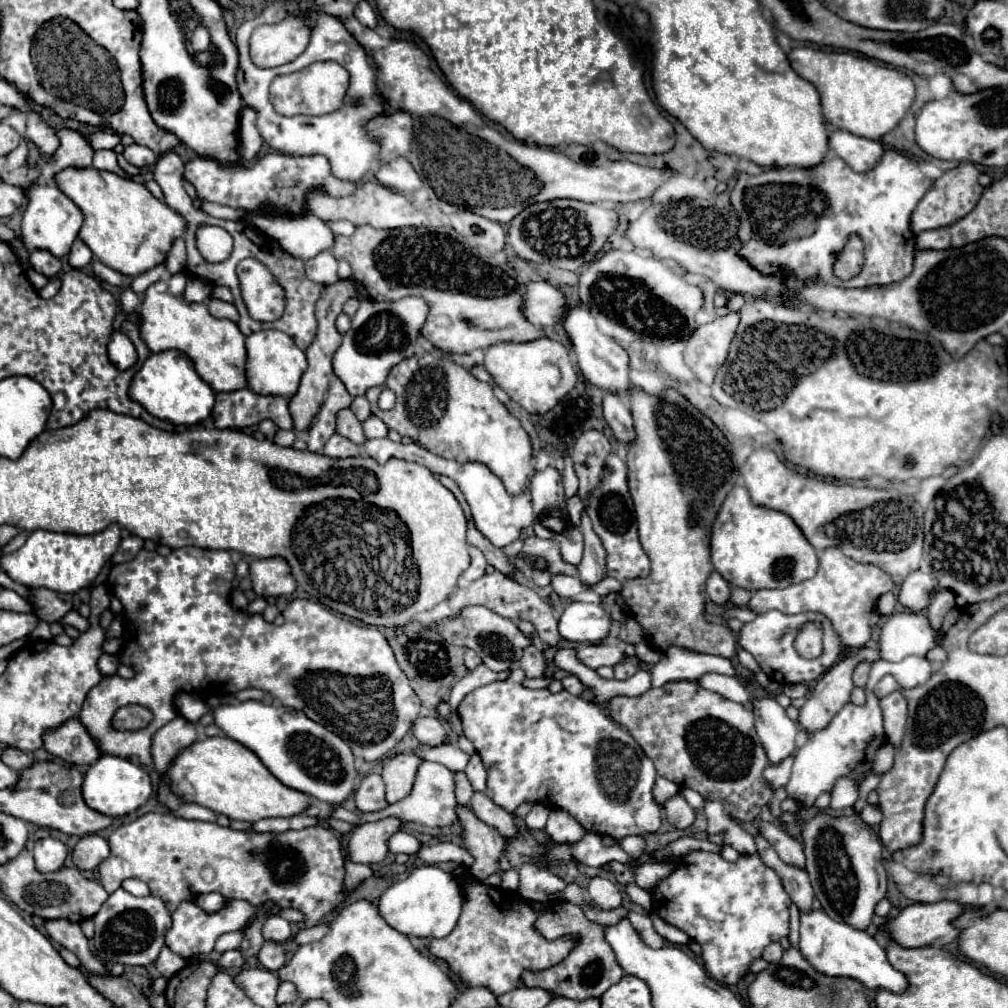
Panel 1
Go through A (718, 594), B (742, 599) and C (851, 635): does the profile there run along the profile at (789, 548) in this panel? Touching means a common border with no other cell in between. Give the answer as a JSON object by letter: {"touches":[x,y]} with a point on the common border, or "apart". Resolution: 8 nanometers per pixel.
{"A":{"touches":[724,578]},"B":{"touches":[743,588]},"C":{"touches":[793,584]}}

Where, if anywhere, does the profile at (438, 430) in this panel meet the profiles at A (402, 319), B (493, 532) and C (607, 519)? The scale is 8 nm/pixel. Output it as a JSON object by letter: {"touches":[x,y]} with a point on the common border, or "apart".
{"A":{"touches":[398,364]},"B":{"touches":[465,461]},"C":"apart"}

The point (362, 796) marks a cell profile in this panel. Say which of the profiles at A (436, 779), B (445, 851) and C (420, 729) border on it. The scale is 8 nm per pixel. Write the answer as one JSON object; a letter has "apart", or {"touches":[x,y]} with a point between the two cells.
{"A":{"touches":[372,811]},"B":"apart","C":"apart"}

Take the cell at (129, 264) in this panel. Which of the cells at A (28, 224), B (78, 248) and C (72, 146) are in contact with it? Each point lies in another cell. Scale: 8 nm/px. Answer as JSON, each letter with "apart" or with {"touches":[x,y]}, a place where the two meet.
{"A":{"touches":[75,204]},"B":{"touches":[87,246]},"C":{"touches":[71,166]}}

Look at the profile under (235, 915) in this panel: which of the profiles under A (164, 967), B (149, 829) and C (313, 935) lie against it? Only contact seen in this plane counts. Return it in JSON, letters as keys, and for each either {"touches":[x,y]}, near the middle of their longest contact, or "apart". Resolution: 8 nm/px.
{"A":{"touches":[176,953]},"B":{"touches":[251,902]},"C":"apart"}

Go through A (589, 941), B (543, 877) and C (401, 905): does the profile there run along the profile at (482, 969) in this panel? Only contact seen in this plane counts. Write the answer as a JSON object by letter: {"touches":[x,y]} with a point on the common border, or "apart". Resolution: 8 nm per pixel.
{"A":{"touches":[549,940]},"B":{"touches":[521,897]},"C":{"touches":[457,919]}}

